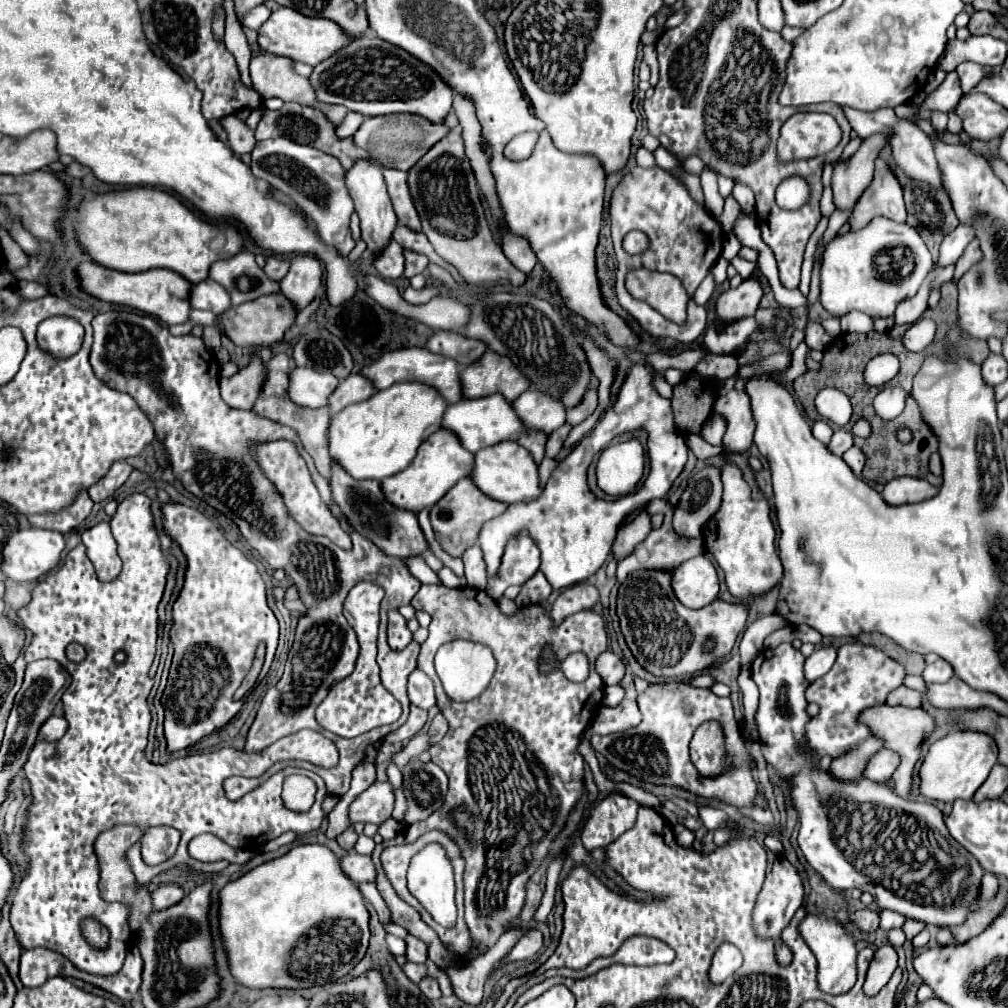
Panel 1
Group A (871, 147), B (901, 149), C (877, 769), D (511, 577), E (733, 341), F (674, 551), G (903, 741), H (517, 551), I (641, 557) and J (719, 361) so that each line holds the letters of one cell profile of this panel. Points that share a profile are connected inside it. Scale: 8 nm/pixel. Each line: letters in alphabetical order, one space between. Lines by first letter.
A
B
C
D H
E
F I
G
J

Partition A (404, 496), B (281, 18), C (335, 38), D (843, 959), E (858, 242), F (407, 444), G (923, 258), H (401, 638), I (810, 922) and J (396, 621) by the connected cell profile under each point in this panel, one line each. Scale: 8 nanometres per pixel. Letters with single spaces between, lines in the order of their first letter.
A
B C
D I
E G
F
H J

